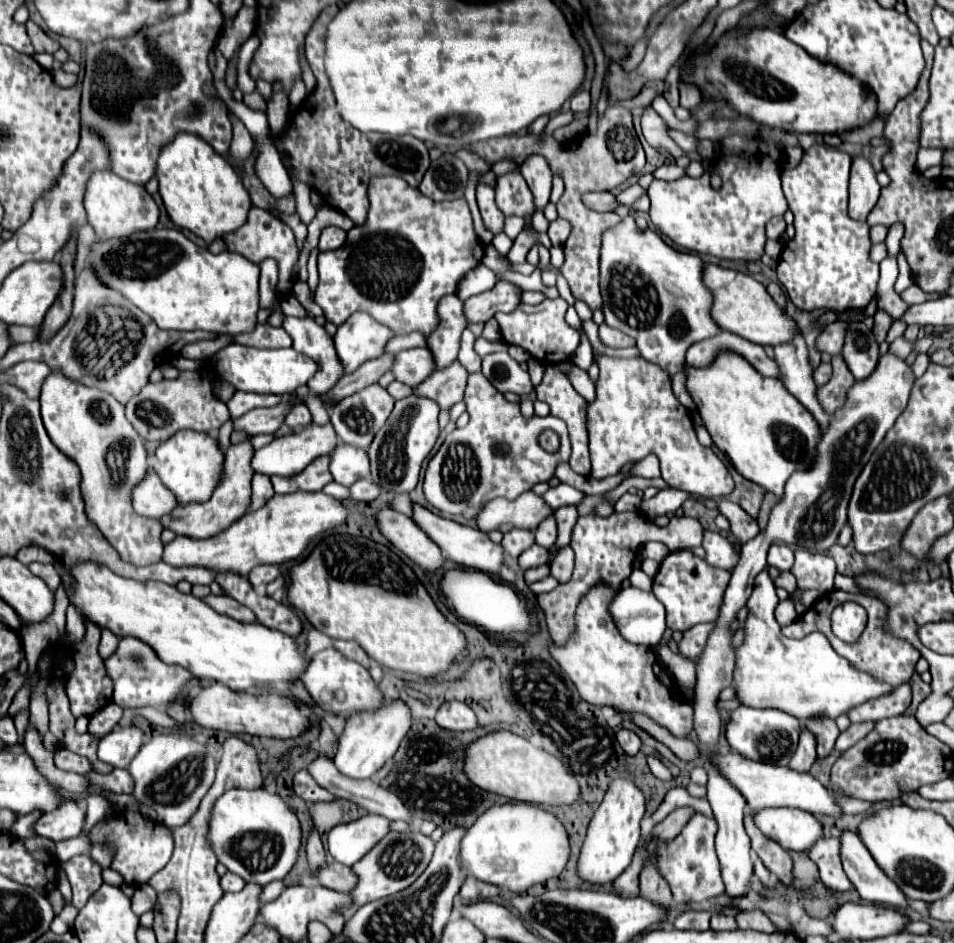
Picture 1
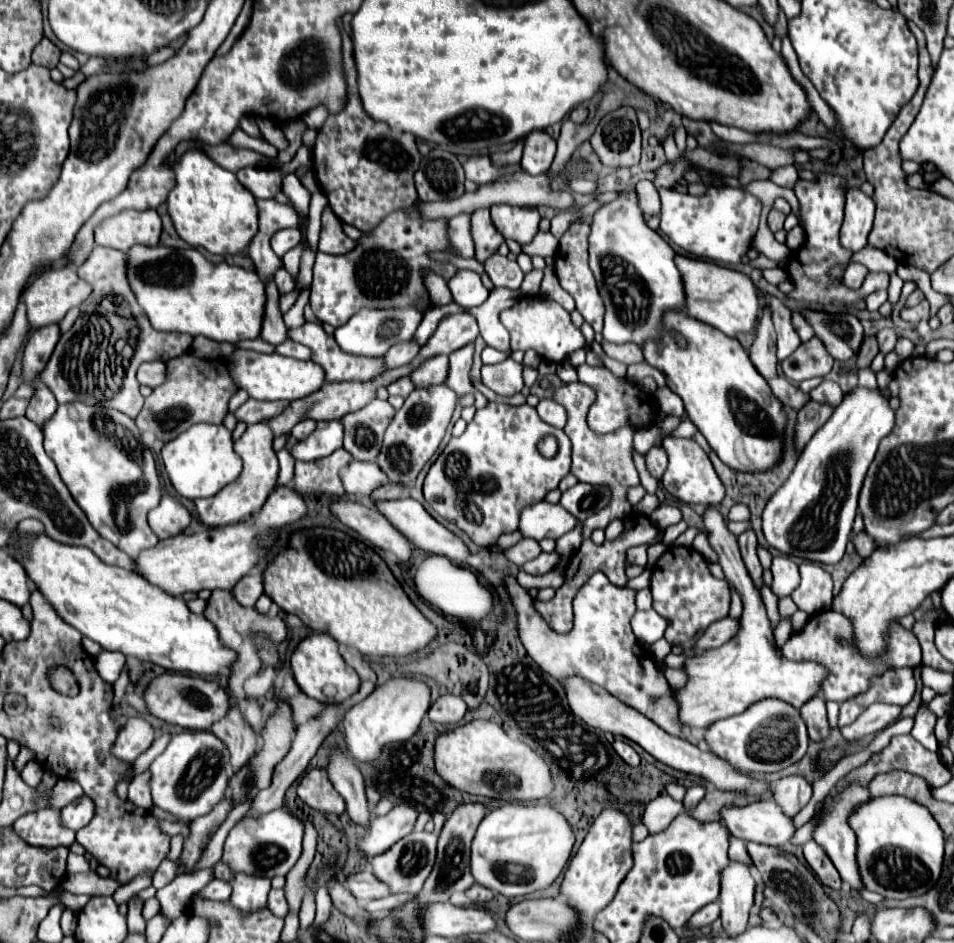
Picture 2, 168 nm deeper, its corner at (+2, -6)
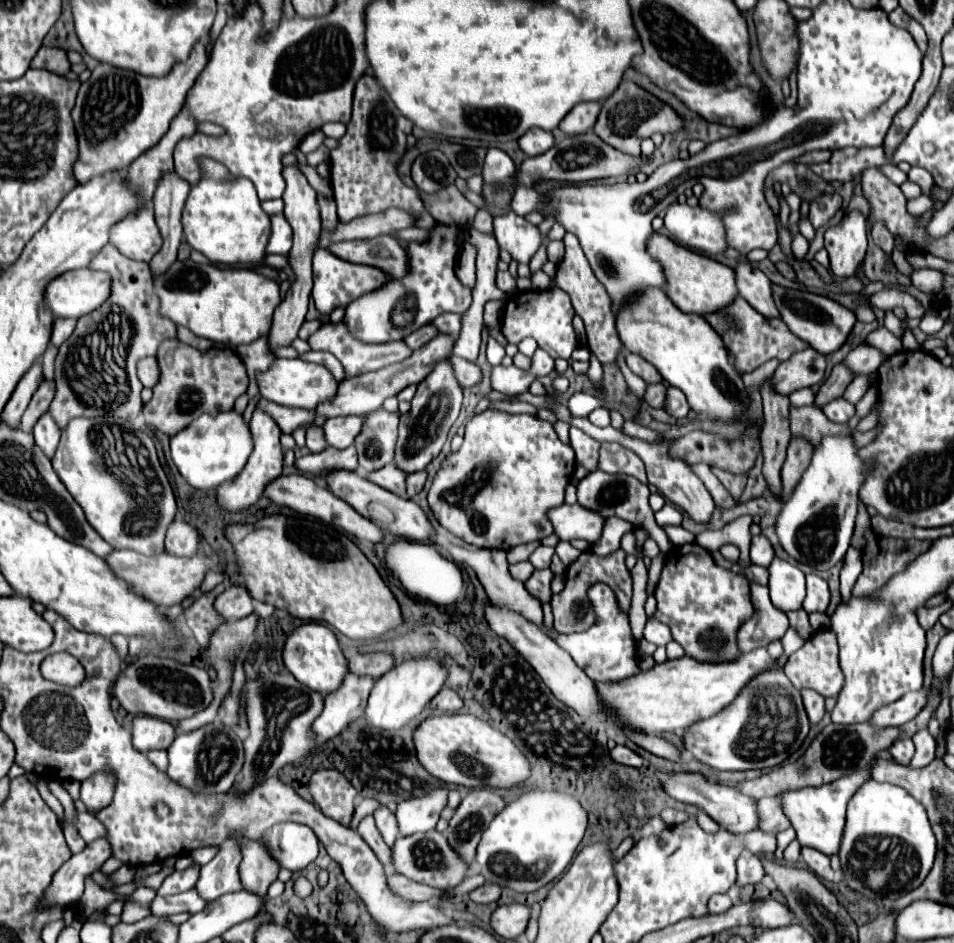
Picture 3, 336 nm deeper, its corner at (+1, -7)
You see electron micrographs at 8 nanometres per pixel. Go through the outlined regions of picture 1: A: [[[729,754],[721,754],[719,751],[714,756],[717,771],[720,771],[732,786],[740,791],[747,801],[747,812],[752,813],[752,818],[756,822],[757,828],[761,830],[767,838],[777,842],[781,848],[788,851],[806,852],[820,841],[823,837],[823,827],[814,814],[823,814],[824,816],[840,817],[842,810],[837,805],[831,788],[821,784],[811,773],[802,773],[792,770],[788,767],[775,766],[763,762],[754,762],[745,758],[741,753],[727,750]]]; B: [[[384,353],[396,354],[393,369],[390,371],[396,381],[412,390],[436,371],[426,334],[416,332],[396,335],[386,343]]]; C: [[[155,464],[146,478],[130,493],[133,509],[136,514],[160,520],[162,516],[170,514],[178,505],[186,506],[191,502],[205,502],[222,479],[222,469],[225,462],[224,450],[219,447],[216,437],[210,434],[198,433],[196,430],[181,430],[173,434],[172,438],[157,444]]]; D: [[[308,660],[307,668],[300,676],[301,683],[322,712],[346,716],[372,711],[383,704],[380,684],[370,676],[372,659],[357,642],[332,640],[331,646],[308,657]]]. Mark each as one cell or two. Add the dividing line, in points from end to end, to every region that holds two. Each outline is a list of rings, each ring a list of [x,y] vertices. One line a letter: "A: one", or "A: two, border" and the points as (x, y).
A: two, border (751, 812), (756, 809), (785, 806), (803, 809), (813, 814)
B: two, border (427, 347), (417, 346), (402, 349), (396, 354)
C: two, border (151, 467), (160, 481), (176, 498), (178, 504)
D: two, border (331, 645), (345, 656), (357, 661), (368, 669)

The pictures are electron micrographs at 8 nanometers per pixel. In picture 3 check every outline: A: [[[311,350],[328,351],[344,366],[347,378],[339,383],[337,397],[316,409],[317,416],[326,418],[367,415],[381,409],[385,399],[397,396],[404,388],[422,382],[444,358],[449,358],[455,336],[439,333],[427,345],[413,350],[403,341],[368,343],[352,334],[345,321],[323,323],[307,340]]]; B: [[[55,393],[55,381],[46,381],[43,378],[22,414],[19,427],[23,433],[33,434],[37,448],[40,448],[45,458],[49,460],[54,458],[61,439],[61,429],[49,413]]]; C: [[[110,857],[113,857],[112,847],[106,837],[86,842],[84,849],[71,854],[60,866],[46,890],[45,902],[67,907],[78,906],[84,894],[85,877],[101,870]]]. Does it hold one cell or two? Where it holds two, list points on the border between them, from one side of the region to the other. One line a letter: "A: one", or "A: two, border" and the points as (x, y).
A: two, border (413, 352), (398, 362), (347, 377)
B: two, border (48, 412), (35, 423), (32, 430), (33, 433)
C: one

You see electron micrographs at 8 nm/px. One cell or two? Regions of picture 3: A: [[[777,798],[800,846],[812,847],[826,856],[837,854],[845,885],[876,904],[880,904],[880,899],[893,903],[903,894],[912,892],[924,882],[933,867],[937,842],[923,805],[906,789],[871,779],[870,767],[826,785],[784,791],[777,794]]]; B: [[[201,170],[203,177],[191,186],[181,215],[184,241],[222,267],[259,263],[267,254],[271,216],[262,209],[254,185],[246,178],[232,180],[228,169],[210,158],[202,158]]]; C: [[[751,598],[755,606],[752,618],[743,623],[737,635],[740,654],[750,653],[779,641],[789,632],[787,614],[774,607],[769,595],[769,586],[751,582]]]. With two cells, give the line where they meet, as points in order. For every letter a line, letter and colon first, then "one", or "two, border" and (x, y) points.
A: two, border (870, 779), (868, 778), (853, 793), (846, 805), (845, 822), (840, 837), (838, 853)
B: one
C: one

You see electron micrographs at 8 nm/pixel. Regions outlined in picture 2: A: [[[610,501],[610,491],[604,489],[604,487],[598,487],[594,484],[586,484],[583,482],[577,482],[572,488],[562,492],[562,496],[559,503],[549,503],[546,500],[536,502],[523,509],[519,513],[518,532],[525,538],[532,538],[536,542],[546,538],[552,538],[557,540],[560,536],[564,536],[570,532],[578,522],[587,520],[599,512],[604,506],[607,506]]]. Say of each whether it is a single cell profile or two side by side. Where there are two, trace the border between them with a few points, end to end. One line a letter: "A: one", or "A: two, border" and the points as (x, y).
A: two, border (559, 503), (569, 512), (579, 521)

